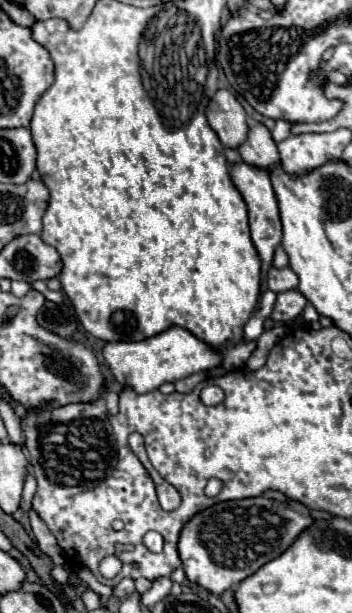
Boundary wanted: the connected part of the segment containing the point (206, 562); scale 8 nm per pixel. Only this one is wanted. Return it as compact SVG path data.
M264 496L258 498L244 498L244 500L228 500L228 502L218 502L198 514L194 514L182 528L180 538L178 538L178 554L182 560L182 568L186 572L186 578L202 588L206 588L212 594L222 594L224 590L236 586L254 570L264 566L270 558L276 558L282 554L294 538L314 522L308 514L308 508L300 502L276 502Z

